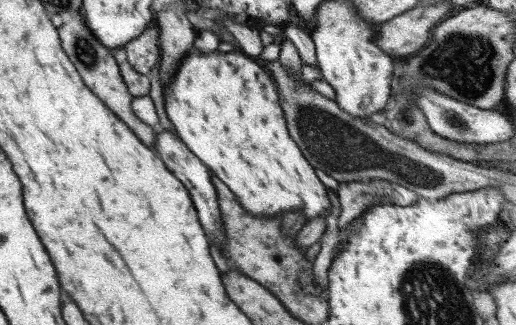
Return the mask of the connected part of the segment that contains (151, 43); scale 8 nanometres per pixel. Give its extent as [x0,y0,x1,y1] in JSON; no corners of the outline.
[121,27,159,75]

